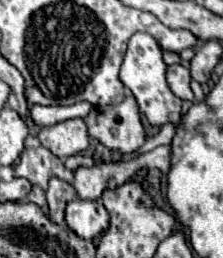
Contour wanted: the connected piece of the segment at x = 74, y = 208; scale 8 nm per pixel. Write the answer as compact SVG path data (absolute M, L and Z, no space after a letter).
M74 200L66 206L66 224L84 240L94 240L108 228L108 212L102 202Z

